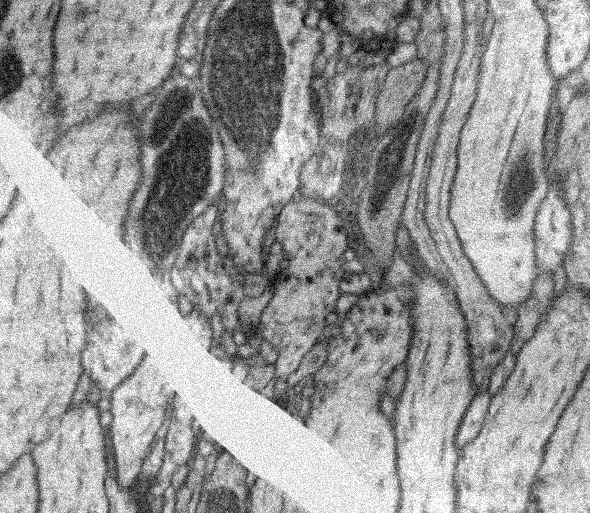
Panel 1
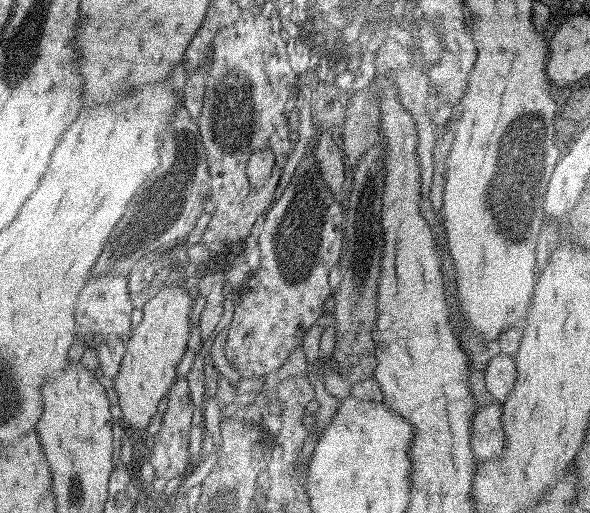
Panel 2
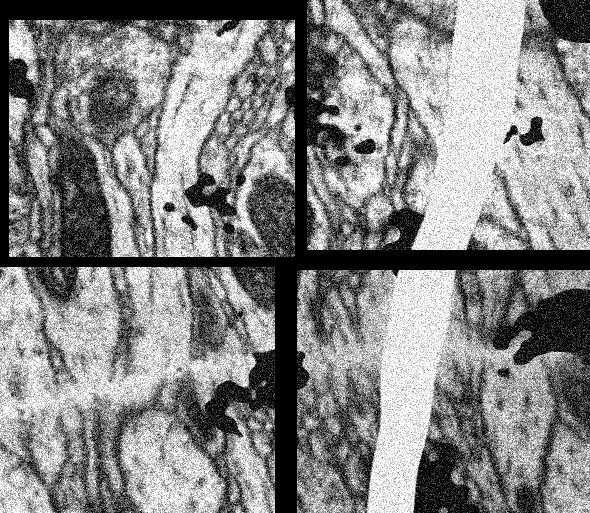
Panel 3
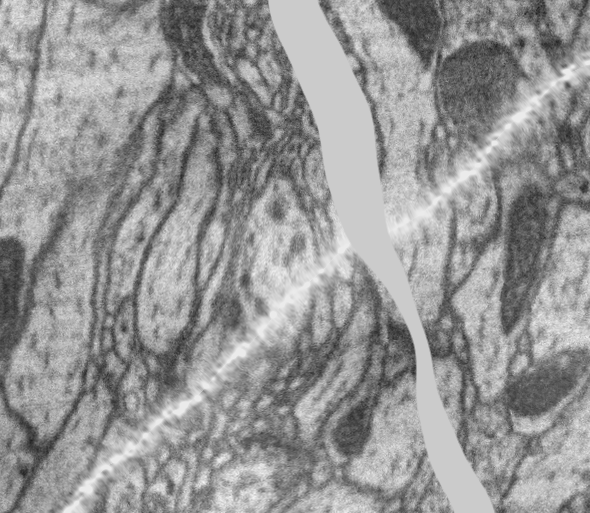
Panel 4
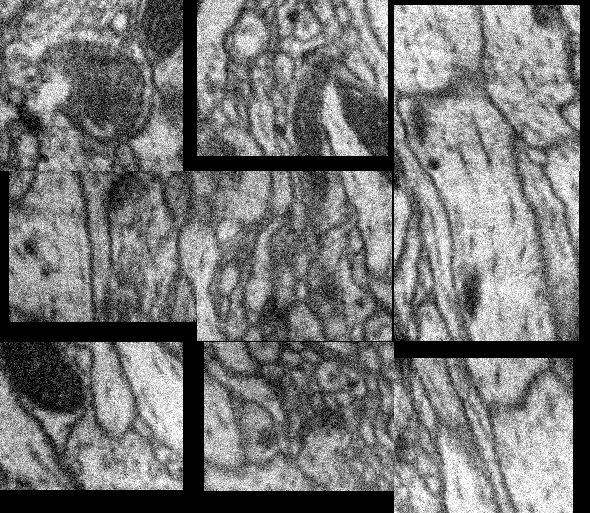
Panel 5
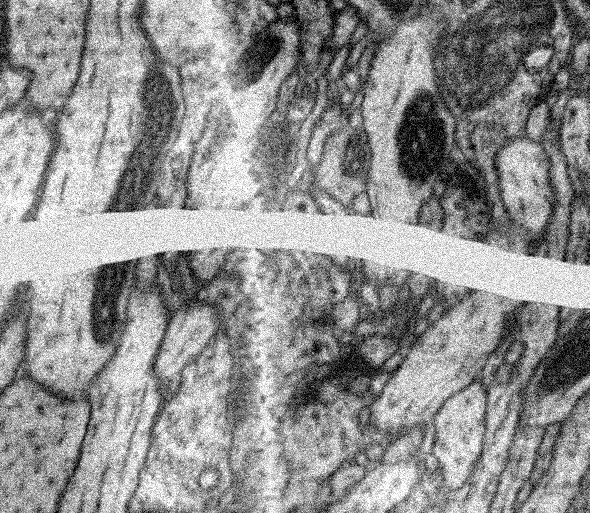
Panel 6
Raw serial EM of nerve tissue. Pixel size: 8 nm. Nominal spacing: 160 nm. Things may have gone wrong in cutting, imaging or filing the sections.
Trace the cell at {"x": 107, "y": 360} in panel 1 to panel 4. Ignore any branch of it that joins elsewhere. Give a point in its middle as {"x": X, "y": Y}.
{"x": 154, "y": 202}

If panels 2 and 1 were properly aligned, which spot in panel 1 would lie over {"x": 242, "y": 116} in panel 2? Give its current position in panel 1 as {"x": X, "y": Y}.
{"x": 254, "y": 86}

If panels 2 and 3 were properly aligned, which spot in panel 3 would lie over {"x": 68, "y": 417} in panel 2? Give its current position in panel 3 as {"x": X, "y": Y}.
{"x": 527, "y": 430}

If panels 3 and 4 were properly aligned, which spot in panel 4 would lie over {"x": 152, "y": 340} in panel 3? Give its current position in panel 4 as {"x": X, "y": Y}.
{"x": 434, "y": 324}

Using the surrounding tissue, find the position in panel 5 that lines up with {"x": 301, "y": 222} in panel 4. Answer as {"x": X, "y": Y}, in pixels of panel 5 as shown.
{"x": 265, "y": 222}

